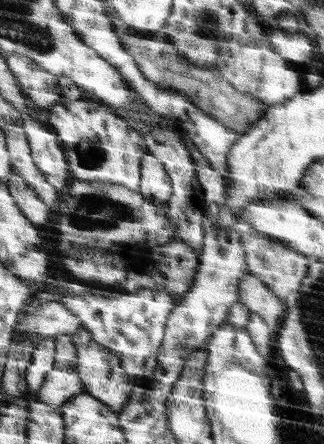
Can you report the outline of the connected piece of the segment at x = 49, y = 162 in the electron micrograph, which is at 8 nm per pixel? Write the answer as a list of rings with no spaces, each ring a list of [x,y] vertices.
[[[31,117],[25,120],[25,131],[31,142],[35,164],[59,192],[64,190],[70,181],[69,163],[66,163],[65,151],[62,151],[58,143],[59,137]]]

